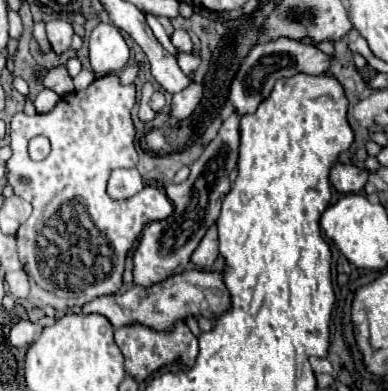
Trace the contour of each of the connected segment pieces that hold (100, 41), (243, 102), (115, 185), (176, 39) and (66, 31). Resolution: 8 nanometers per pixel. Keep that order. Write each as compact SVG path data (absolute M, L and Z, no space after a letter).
M98 24L88 40L90 48L90 66L94 78L102 78L122 70L128 64L130 50L113 24Z
M278 38L274 42L258 42L250 50L250 54L242 60L242 64L232 80L228 102L232 104L232 108L238 116L252 114L270 96L274 82L278 78L296 76L300 72L310 74L310 76L318 76L318 74L324 74L328 68L330 68L330 58L322 50L318 50L316 46L288 40L288 38Z
M120 168L110 174L108 180L108 196L112 200L126 200L140 192L144 188L144 182L136 168Z
M176 30L172 36L172 44L180 50L180 52L192 52L192 40L188 36L186 30Z
M50 20L46 24L46 34L48 34L48 42L52 44L52 50L58 56L62 56L70 48L74 30L66 20Z

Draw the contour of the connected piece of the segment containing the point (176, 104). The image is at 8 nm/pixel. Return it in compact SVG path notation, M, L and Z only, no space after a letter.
M190 82L188 88L184 88L182 92L174 94L172 106L170 106L172 108L172 116L178 118L178 120L188 118L194 112L194 108L198 106L202 94L204 94L204 86L198 84L198 82Z

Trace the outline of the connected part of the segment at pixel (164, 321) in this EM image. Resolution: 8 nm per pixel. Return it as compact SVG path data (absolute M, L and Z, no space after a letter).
M186 270L182 274L170 276L158 284L152 286L134 286L128 292L112 294L112 296L100 296L88 304L82 306L82 314L102 314L110 320L114 328L120 328L124 324L146 324L154 330L170 330L174 322L184 320L186 316L206 316L210 320L218 318L222 312L230 308L230 294L224 286L222 274L218 272L206 272L206 270Z

